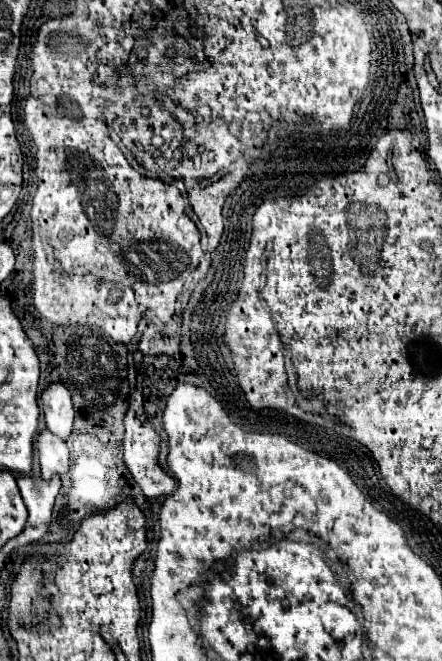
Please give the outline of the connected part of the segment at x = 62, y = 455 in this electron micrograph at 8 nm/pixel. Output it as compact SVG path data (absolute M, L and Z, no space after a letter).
M42 430L38 436L38 456L44 480L64 476L70 470L66 442L58 440L58 436L54 436L50 430Z

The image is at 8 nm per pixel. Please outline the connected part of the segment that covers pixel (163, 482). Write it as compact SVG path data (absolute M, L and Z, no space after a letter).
M132 402L126 416L124 416L124 426L126 426L126 434L124 434L124 462L134 478L134 482L142 488L146 498L158 498L158 496L168 496L174 492L176 482L158 466L158 442L160 436L154 432L152 424L148 422L144 410L142 410L142 402Z

